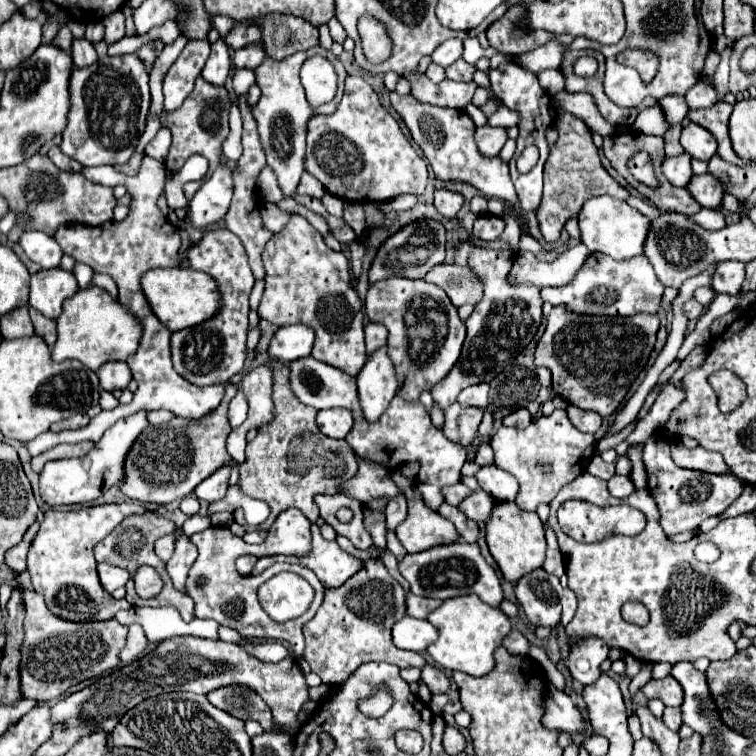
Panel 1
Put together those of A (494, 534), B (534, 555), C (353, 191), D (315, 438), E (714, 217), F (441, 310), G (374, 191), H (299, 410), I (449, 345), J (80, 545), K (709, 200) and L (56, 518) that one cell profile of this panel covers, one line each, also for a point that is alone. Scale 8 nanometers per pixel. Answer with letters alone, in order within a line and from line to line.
A B
C G
D H
E
F I
J L
K

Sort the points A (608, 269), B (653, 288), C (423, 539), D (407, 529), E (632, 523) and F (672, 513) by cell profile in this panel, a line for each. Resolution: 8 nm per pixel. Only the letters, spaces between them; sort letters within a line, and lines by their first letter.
A B
C D
E
F

